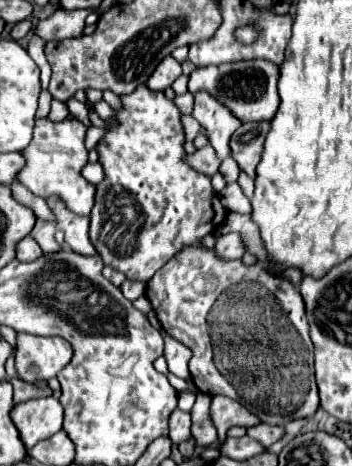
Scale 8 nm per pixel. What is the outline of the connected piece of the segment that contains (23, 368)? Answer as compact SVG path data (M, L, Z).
M18 334L18 344L16 344L16 372L18 378L24 382L38 382L38 380L50 380L56 378L58 372L70 362L72 358L72 346L58 336L46 338L46 336L34 336L34 334Z

